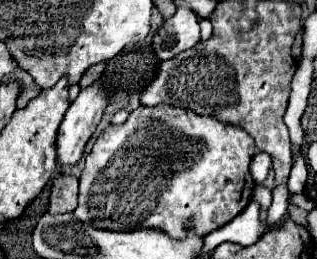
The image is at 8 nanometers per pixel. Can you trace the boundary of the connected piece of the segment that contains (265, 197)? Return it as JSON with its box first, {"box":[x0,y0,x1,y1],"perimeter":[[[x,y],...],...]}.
{"box":[252,186,272,210],"perimeter":[[[256,186],[252,200],[256,200],[262,210],[268,210],[268,206],[270,206],[270,202],[272,202],[272,192],[270,192],[270,188],[266,188],[266,186]]]}

